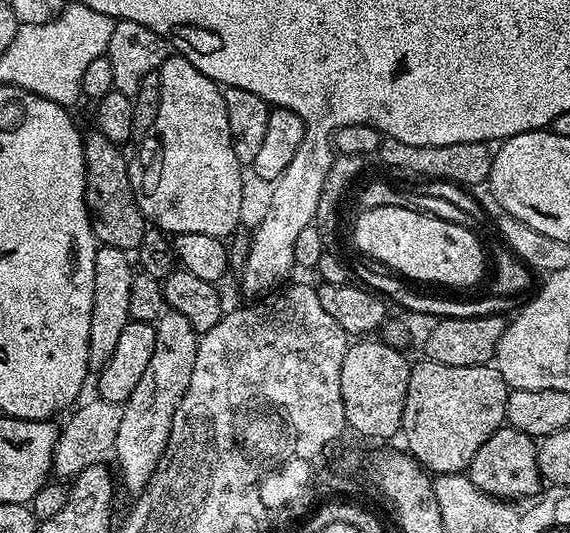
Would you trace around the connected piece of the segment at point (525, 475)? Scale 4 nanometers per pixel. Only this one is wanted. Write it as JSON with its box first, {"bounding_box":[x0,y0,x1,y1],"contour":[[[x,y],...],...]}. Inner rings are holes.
{"bounding_box":[469,426,545,502],"contour":[[[510,426],[498,428],[485,442],[485,446],[477,450],[469,475],[473,486],[477,486],[479,492],[486,492],[489,496],[508,502],[522,501],[522,496],[538,497],[539,487],[544,487],[545,484],[537,466],[536,441],[529,434]]]}

